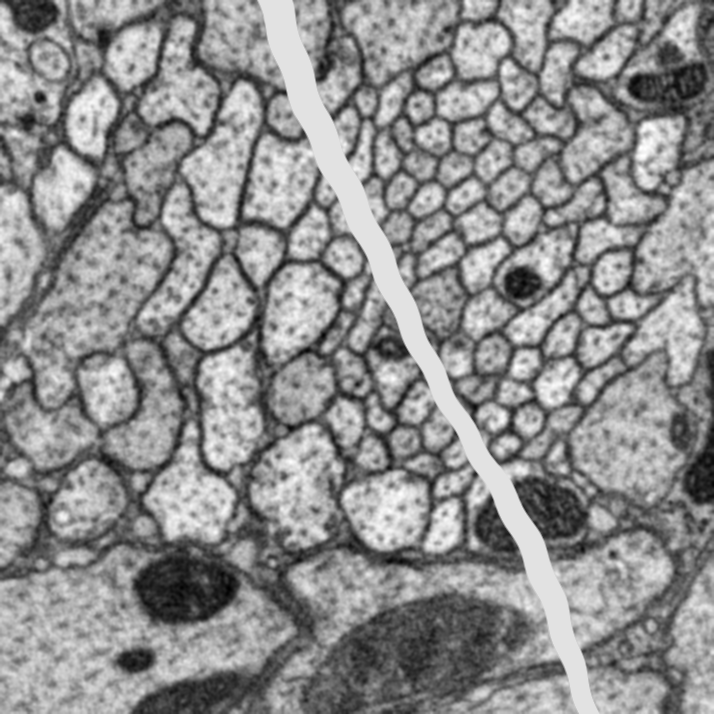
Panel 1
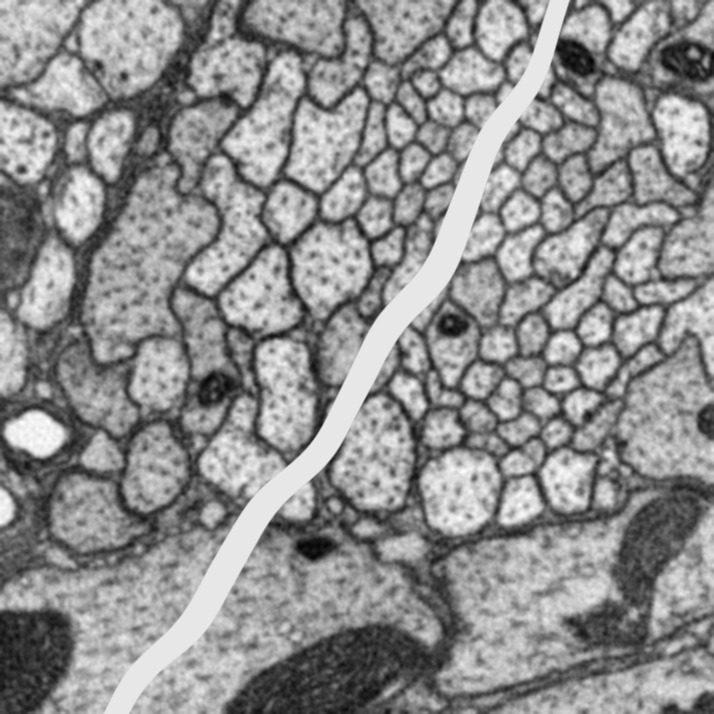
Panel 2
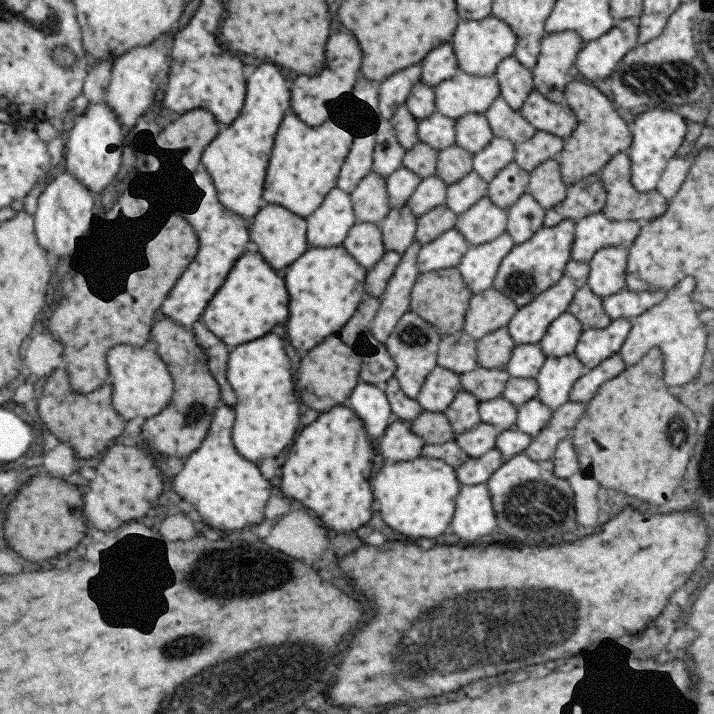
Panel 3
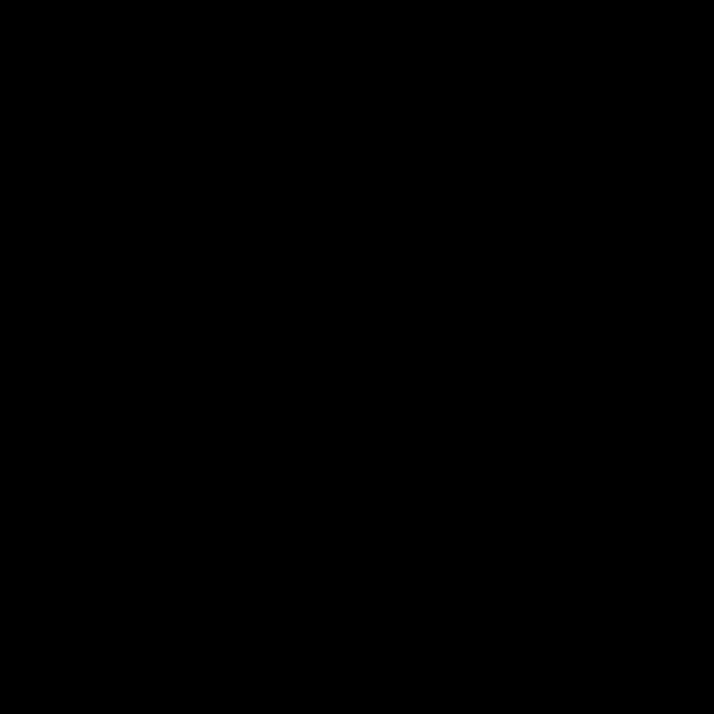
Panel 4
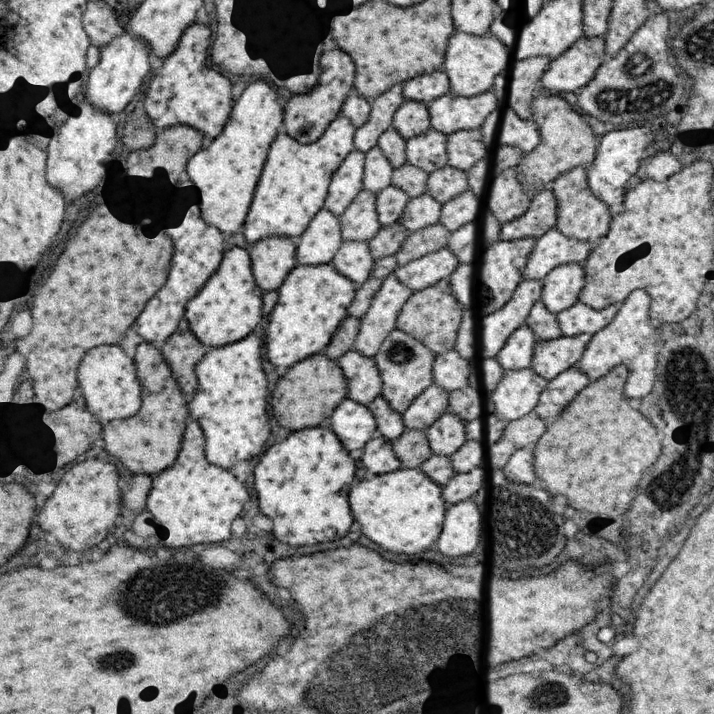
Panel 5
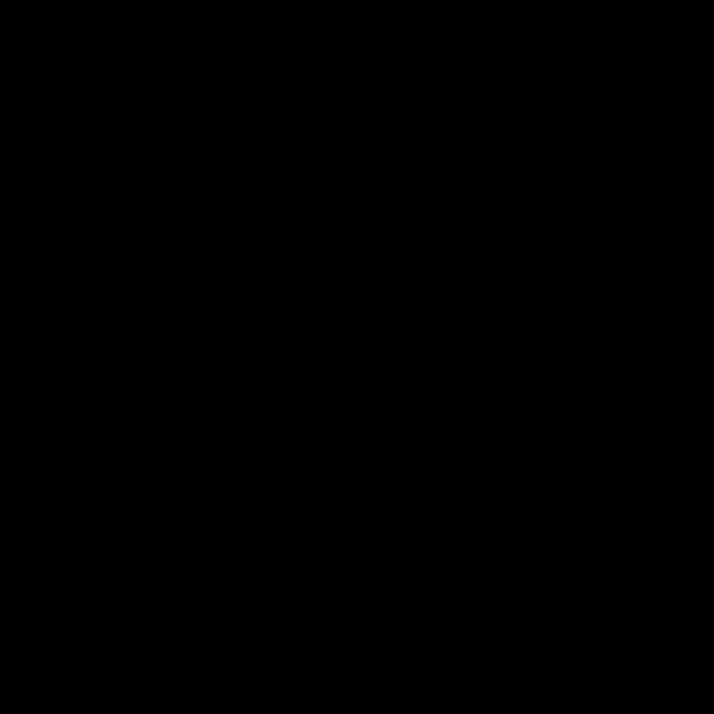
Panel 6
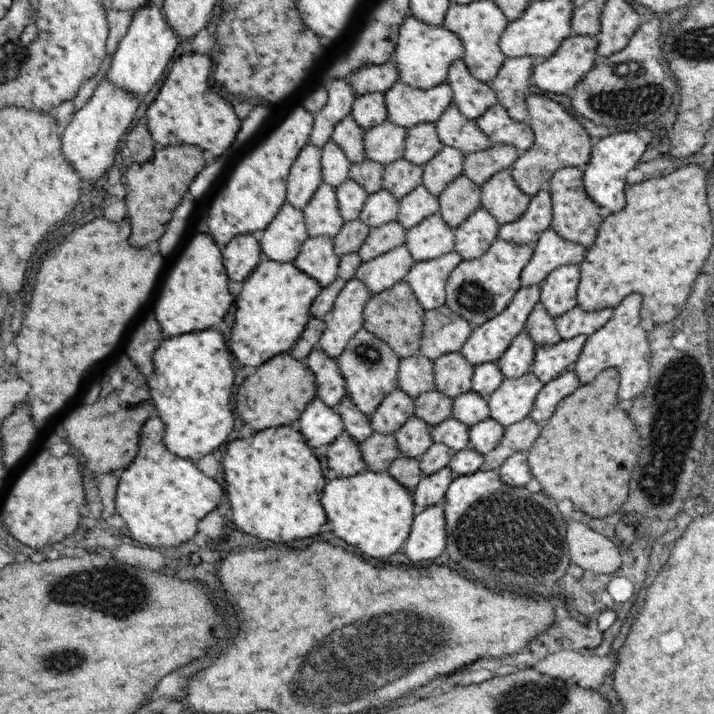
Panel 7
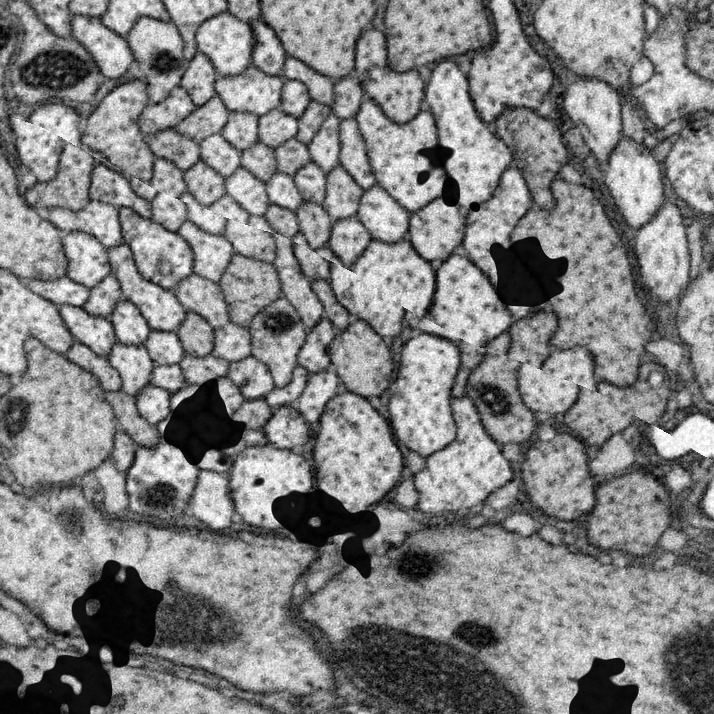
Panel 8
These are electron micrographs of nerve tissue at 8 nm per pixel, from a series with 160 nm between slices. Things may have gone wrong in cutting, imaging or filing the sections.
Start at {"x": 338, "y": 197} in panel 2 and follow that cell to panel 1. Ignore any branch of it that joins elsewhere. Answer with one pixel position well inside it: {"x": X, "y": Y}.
{"x": 306, "y": 239}

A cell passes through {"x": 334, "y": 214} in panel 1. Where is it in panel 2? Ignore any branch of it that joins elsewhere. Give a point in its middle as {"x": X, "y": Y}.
{"x": 381, "y": 176}

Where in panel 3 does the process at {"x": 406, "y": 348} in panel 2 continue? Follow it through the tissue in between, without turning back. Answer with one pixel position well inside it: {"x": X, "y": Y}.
{"x": 377, "y": 367}

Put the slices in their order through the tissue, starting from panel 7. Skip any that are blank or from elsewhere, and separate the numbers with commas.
7, 5, 1, 3, 8, 2

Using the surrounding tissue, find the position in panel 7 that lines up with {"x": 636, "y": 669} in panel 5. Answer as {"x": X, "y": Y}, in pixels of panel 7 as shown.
{"x": 649, "y": 668}

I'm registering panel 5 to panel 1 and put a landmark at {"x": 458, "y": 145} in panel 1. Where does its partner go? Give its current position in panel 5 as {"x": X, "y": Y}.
{"x": 464, "y": 150}

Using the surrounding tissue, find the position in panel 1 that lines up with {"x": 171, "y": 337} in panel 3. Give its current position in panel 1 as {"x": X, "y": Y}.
{"x": 158, "y": 343}

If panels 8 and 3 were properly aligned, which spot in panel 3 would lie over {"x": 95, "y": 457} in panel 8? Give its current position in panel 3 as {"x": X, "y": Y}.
{"x": 609, "y": 461}

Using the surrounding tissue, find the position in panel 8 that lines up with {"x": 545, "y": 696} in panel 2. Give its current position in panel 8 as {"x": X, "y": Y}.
{"x": 168, "y": 687}

